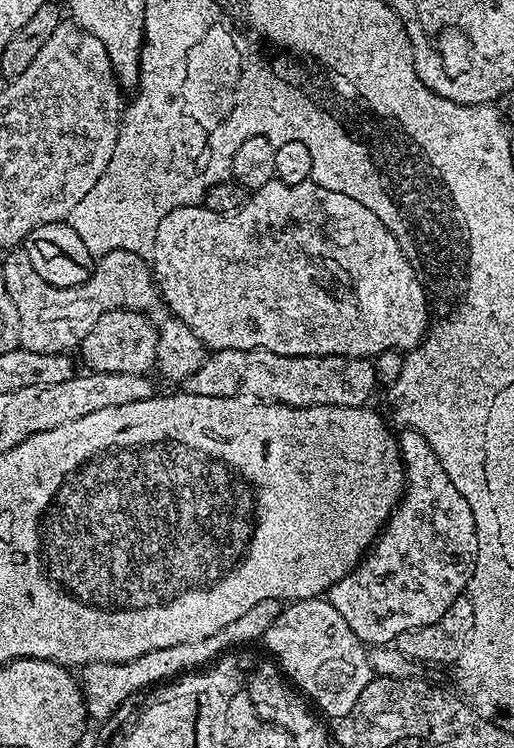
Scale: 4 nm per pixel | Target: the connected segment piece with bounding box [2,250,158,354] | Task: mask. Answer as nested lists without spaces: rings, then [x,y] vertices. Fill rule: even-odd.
[[[13,250],[3,257],[2,271],[6,274],[6,288],[10,290],[10,298],[14,298],[14,306],[18,306],[20,319],[20,347],[46,354],[71,353],[71,348],[79,349],[86,334],[94,330],[94,324],[102,314],[115,308],[130,308],[133,312],[151,313],[151,308],[158,304],[158,285],[154,268],[145,257],[134,254],[130,250],[114,250],[110,254],[99,257],[98,267],[85,284],[73,288],[50,286],[46,278],[41,278],[38,270],[34,270],[34,262],[30,262],[30,254],[23,250]]]

